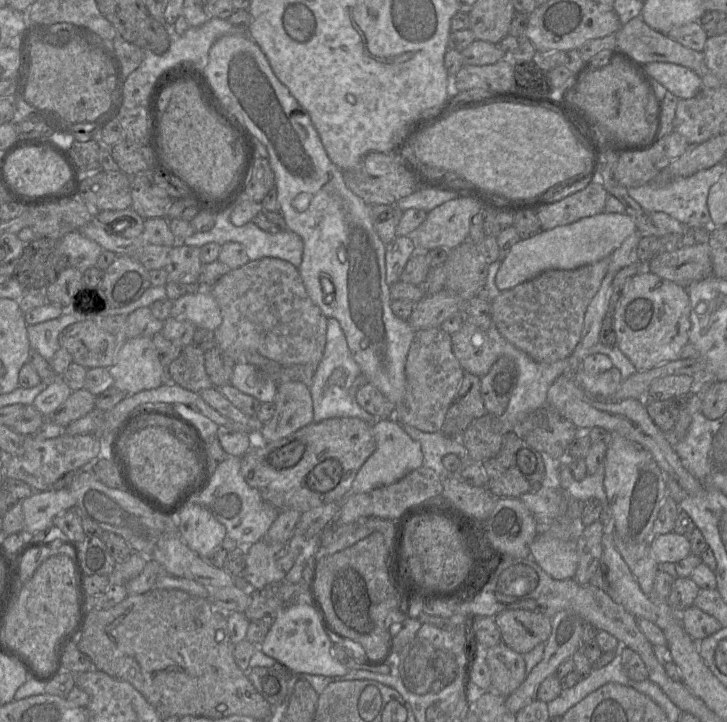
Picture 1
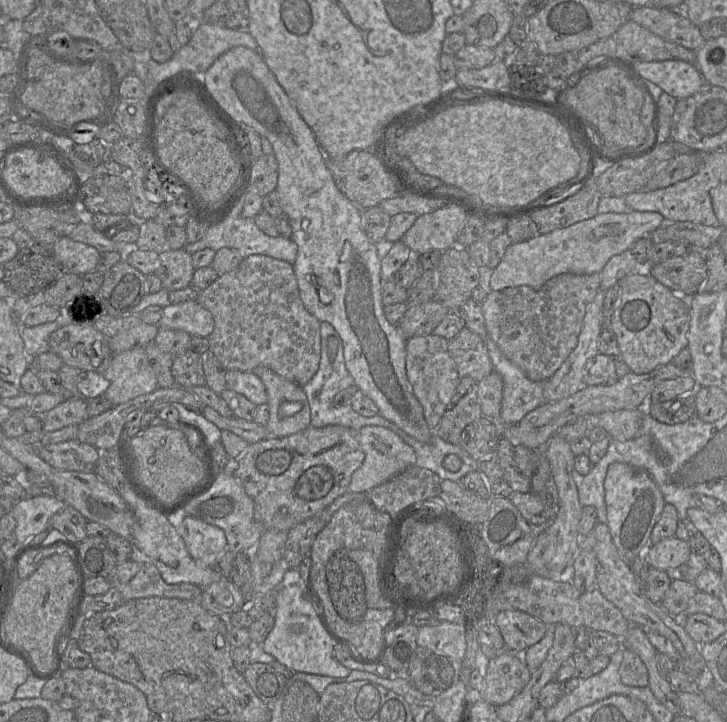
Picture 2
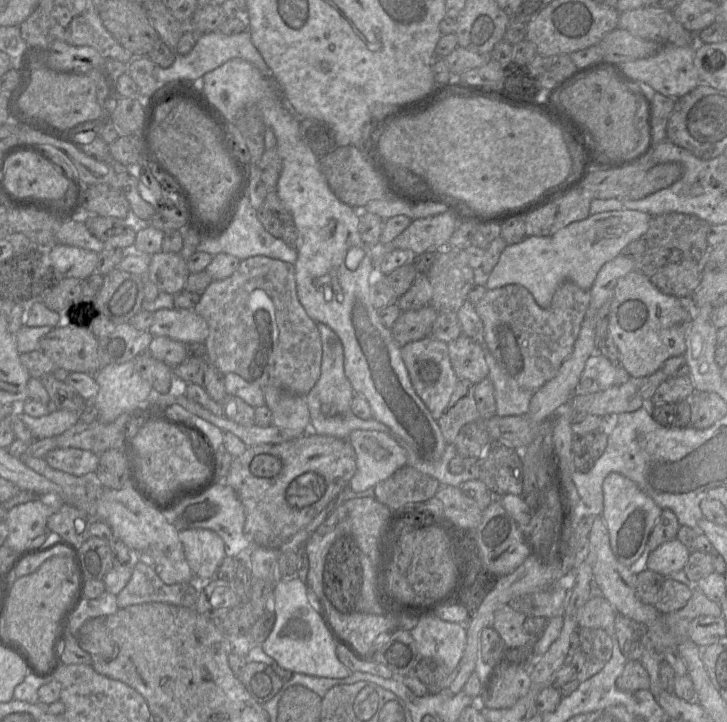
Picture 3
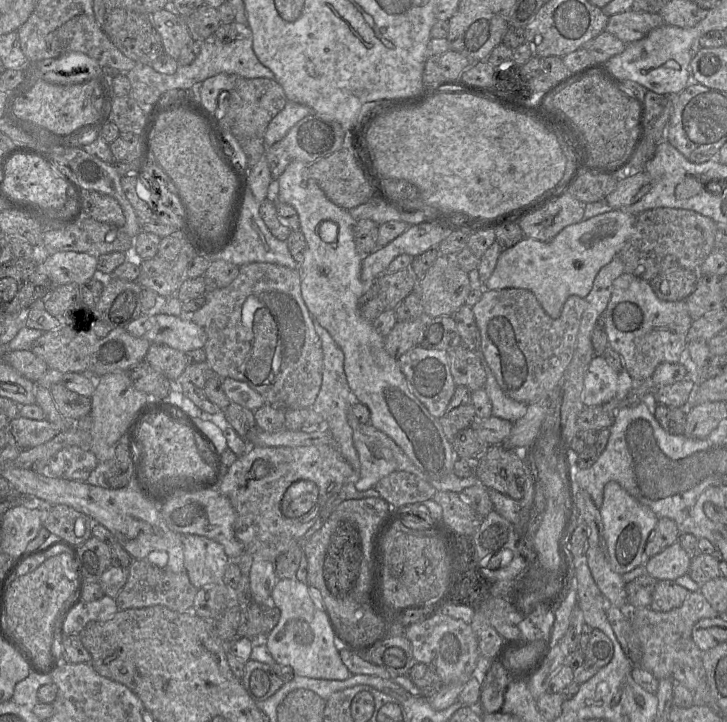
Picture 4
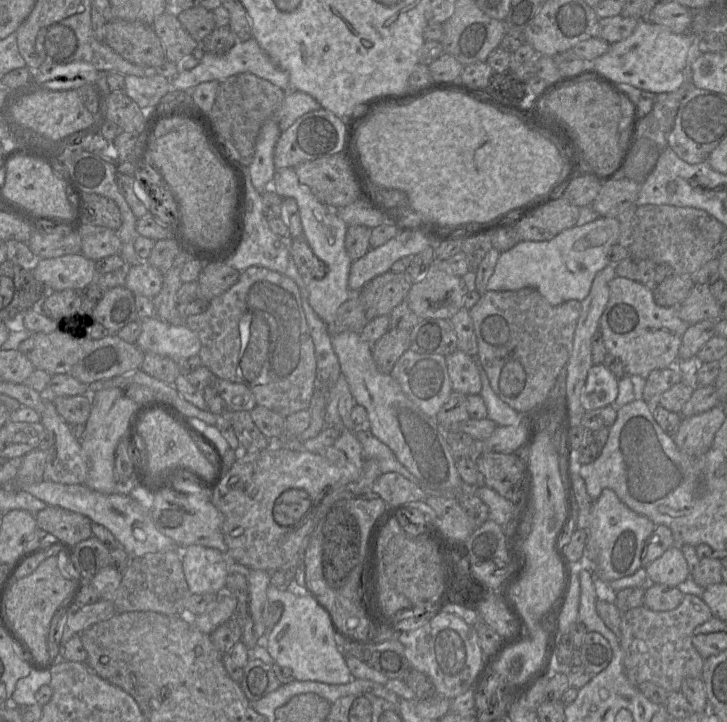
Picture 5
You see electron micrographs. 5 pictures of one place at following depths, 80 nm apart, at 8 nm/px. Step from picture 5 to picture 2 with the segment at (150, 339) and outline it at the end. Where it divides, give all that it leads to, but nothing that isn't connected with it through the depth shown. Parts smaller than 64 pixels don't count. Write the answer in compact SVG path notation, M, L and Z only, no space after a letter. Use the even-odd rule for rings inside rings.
M197 301L170 303L163 307L159 329L182 330L191 336L208 337L214 328L211 313Z

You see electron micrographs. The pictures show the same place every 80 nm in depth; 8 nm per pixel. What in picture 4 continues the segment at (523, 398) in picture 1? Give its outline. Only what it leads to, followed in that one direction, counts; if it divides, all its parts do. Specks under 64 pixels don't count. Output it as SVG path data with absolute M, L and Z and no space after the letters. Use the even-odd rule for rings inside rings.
M481 350L473 352L478 355L486 373L484 389L492 404L492 416L508 420L512 423L522 418L527 412L528 404L517 402L507 397L500 389Z

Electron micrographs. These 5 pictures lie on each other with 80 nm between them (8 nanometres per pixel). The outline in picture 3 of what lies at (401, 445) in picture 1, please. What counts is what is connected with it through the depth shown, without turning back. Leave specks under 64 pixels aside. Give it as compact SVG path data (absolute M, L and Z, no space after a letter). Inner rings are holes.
M355 430L349 442L356 453L356 472L349 483L354 492L374 488L407 465L405 449L383 432Z

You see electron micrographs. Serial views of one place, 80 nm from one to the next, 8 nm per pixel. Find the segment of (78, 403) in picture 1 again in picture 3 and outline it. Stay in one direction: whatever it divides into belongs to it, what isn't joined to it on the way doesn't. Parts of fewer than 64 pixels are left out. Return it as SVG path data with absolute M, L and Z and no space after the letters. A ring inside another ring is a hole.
M52 409L48 414L40 417L20 413L20 419L30 430L35 440L60 435L79 421L79 412Z

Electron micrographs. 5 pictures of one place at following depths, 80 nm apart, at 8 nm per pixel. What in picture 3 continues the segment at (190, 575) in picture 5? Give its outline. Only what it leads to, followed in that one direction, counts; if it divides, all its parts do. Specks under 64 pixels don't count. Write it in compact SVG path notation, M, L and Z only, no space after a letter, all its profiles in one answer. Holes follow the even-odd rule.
M202 528L179 530L179 539L195 580L205 583L213 579L226 557L223 539L216 532Z

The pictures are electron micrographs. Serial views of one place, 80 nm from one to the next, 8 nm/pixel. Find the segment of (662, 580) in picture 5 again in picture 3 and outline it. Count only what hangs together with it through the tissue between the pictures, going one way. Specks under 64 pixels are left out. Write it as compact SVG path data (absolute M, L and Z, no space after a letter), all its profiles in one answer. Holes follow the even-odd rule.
M674 538L651 551L637 567L642 566L667 578L670 574L683 570L689 555L690 550Z

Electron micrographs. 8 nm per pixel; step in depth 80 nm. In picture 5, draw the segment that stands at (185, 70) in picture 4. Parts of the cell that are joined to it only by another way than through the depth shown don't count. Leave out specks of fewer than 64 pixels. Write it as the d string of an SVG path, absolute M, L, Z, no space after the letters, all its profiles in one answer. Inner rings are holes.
M253 37L244 42L237 41L235 45L223 55L205 52L196 67L190 70L179 71L177 76L170 81L171 89L191 91L202 82L213 80L223 82L229 76L243 72L249 72L266 79L284 91L293 90L290 85L289 73L276 65Z

